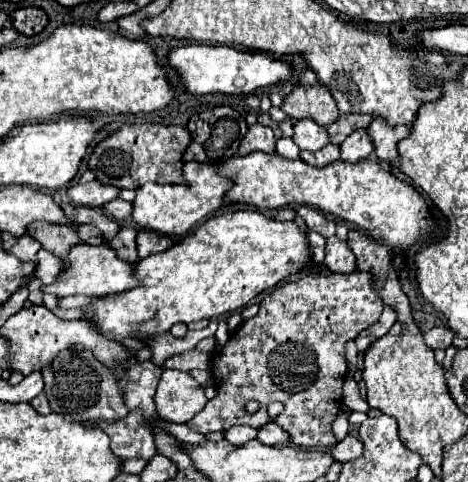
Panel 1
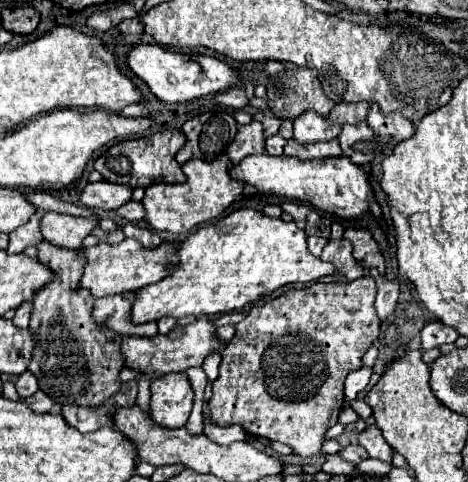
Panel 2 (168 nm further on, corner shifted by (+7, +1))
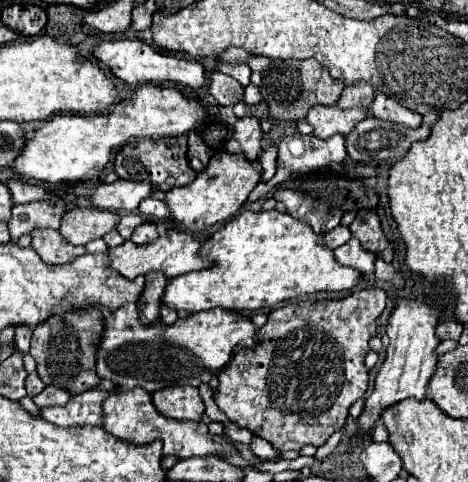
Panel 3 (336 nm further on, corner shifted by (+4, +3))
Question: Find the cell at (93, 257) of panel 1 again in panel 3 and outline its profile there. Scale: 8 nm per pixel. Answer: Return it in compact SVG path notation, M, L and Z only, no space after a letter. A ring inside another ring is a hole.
M167 230L167 234L159 236L153 242L147 244L135 244L131 240L125 240L121 246L109 248L109 256L111 256L111 268L117 270L121 276L133 280L137 276L145 276L151 270L163 272L165 278L173 278L173 276L181 276L193 270L203 270L209 266L209 260L199 256L199 240L183 230Z

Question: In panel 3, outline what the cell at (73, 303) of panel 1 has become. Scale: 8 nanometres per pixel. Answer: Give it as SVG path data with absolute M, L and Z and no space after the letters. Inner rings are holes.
M149 272L145 276L145 288L139 296L139 316L141 322L151 324L153 320L159 320L159 298L163 294L163 288L167 284L167 278L159 272Z

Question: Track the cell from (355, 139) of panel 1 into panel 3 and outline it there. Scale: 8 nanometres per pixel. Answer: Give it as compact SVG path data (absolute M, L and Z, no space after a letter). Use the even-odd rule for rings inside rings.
M367 116L357 122L353 130L345 136L347 152L353 160L397 160L401 158L411 142L425 140L429 134L429 124L415 130L383 122L375 116Z

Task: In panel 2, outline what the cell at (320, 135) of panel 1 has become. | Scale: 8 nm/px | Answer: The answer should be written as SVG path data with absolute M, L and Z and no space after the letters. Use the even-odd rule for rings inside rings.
M304 112L302 116L298 116L294 120L294 140L298 140L300 144L308 144L308 142L320 142L320 140L334 140L338 138L338 134L342 132L342 126L332 124L330 120L326 120L324 116L320 116L318 112Z

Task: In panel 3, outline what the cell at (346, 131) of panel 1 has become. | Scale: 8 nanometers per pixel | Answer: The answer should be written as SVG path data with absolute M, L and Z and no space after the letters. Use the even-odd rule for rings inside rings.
M367 82L361 84L353 84L353 86L345 86L341 98L339 98L339 106L343 110L351 110L351 108L361 108L367 110L373 102L373 88Z

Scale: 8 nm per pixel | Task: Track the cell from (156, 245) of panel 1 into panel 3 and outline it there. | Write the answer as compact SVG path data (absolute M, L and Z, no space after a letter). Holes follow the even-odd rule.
M145 222L133 230L131 240L135 240L137 244L147 244L147 242L153 242L157 236L159 236L157 226L153 222Z

